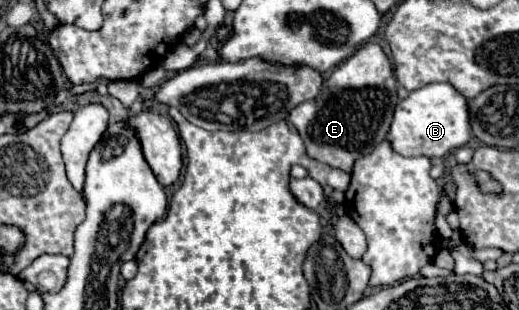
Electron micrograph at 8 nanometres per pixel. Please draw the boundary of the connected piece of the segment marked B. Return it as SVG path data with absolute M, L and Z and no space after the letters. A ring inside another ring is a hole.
M428 84L420 90L410 92L410 96L396 106L394 120L388 132L392 148L402 156L428 158L442 158L450 150L466 146L470 136L470 102L450 84Z

